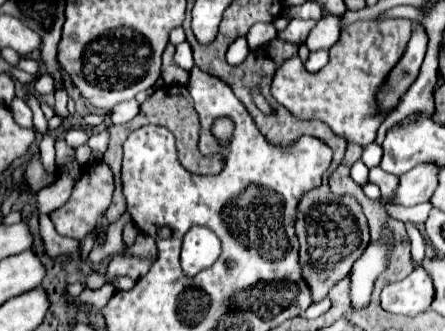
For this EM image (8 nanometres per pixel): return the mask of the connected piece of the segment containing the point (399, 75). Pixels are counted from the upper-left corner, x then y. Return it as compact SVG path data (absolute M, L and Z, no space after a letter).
M416 24L416 30L412 32L412 38L398 60L398 64L390 70L386 76L386 82L378 90L378 108L380 110L392 110L402 100L404 92L412 86L414 78L418 76L418 70L422 66L424 54L426 54L428 36L422 28L422 24Z

